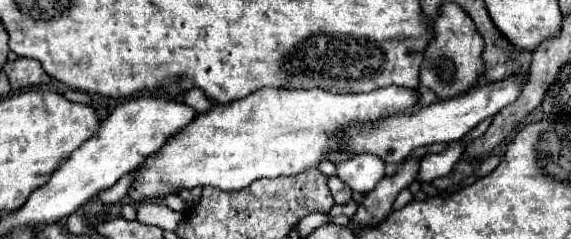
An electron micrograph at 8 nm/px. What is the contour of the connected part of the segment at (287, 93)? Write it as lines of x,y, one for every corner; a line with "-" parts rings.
384,87
370,93
330,93
322,89
260,89
256,95
248,95
228,105
214,105
210,111
196,115
192,123
176,131
160,151
148,155
144,165
138,167
138,177
128,189
128,199
142,203
148,199
164,199
180,189
194,187
218,187
224,191
236,191
248,187
260,177
296,175
304,169
316,169
324,161
326,153
336,151
336,137
340,127
350,121
376,121
382,115
394,115
410,111
420,105
418,91
406,87

